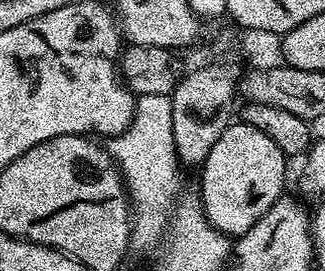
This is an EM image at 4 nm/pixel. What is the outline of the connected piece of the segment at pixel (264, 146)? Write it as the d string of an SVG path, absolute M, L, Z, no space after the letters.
M244 122L230 123L219 135L215 146L200 165L201 192L199 199L205 216L219 231L236 238L251 230L267 210L286 191L285 163L287 157L263 130Z

